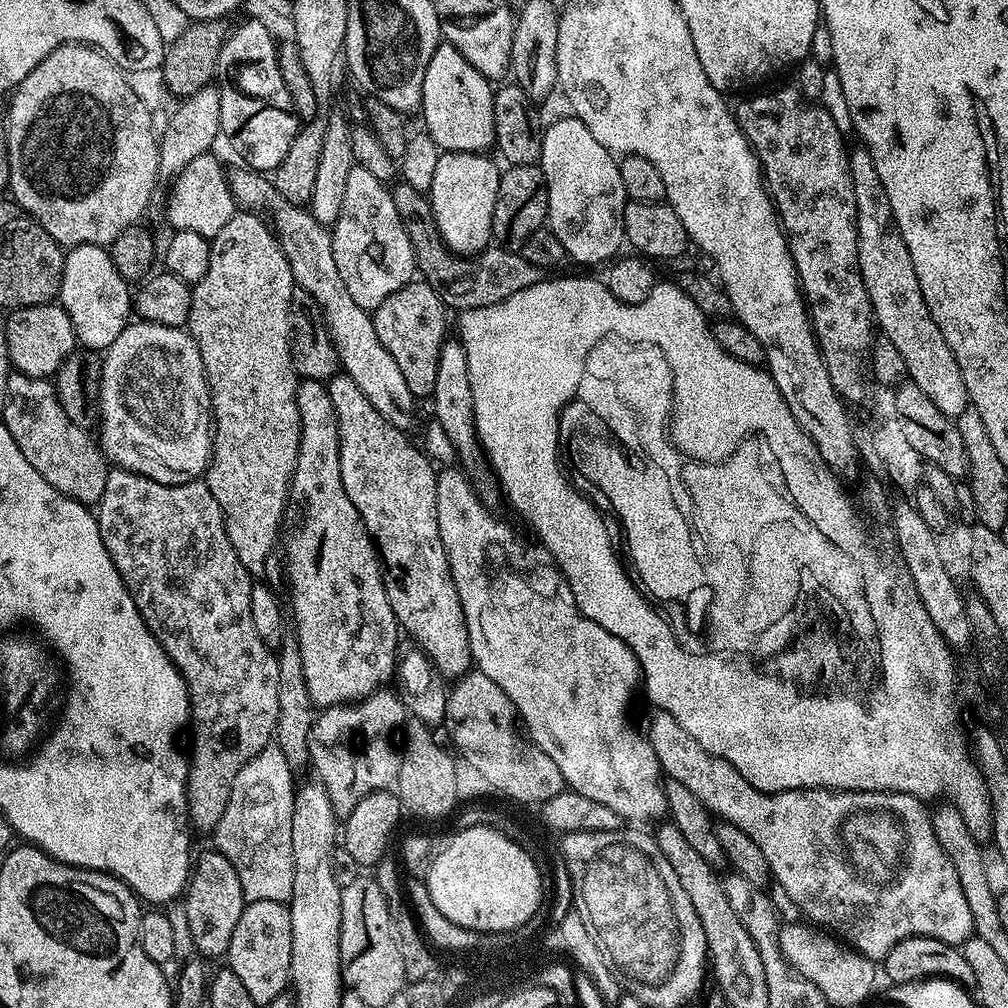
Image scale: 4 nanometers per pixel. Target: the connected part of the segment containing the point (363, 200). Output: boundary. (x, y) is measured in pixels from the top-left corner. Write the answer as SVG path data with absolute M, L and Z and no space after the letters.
M357 166L350 170L346 178L342 214L338 214L330 231L338 274L350 298L354 298L358 306L369 310L382 306L394 290L402 290L402 286L417 275L414 250L410 246L410 238L406 238L402 217L398 214L398 206L394 206L389 185L369 171Z

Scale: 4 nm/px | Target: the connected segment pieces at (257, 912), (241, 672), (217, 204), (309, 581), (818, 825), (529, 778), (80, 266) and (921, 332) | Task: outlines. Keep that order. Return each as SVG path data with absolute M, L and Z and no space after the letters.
M247 901L242 910L242 918L238 918L238 926L234 926L234 934L230 938L230 946L226 953L226 967L238 974L242 987L254 998L257 1006L267 1006L274 998L285 995L290 984L290 914L287 903L278 901Z
M109 467L108 477L106 478L106 490L102 490L100 502L98 505L98 519L100 522L100 533L102 534L102 542L106 546L106 550L110 554L110 558L114 562L114 566L118 570L118 574L122 574L122 582L126 586L126 590L130 590L130 598L134 598L134 606L138 606L138 614L142 614L142 618L146 622L146 626L154 634L154 638L158 638L158 642L162 646L162 650L166 650L166 654L174 662L174 666L182 674L182 678L188 687L188 697L192 703L192 714L190 717L190 736L192 732L192 752L190 748L190 763L188 766L188 818L193 829L211 833L215 829L216 824L222 818L222 814L226 810L226 802L230 802L230 794L234 786L234 778L238 778L238 774L242 770L242 766L249 764L262 749L273 743L274 733L276 731L276 723L278 722L278 662L276 661L277 653L269 648L266 642L262 642L262 638L258 638L258 630L254 630L254 618L250 618L250 594L252 593L253 577L250 570L246 566L242 566L242 562L238 562L238 554L234 554L234 546L230 546L230 538L226 534L226 526L224 525L224 515L218 506L218 502L214 502L214 494L210 494L207 483L203 479L191 480L185 484L163 484L162 482L154 482L150 478L146 478L137 472L131 472L125 468Z
M203 152L176 175L171 181L168 192L168 220L171 226L178 232L193 232L202 234L209 238L218 234L226 222L236 215L238 205L232 196L232 191L228 185L228 174L225 165L220 165L215 160L212 152Z
M301 379L296 385L296 401L298 402L298 414L300 415L300 445L298 446L298 458L296 459L296 465L292 471L292 482L288 485L288 505L284 511L284 527L282 529L282 568L286 573L286 584L288 580L288 596L292 599L292 612L290 608L290 620L296 623L296 629L294 629L294 635L298 646L302 650L302 670L306 673L306 690L310 694L313 705L317 709L323 710L325 708L333 708L335 704L346 704L349 702L355 702L364 699L365 696L371 694L371 692L377 691L381 686L393 679L396 675L398 651L396 652L396 632L398 633L398 625L396 622L396 615L394 610L390 606L388 601L388 595L386 594L386 586L384 585L384 577L382 575L382 561L377 553L376 545L371 536L368 535L366 526L362 522L362 518L358 514L358 510L354 506L354 502L350 502L350 498L346 494L346 490L342 486L342 470L340 469L340 431L338 430L338 422L336 421L336 411L334 410L334 402L330 402L330 394L328 393L327 383L319 380L306 380Z
M652 708L648 716L648 732L646 728L646 739L648 745L654 750L654 754L660 763L661 773L669 780L682 782L690 791L698 797L698 802L702 802L712 813L713 817L719 818L725 824L738 826L738 830L746 830L754 842L758 842L758 850L762 850L762 855L766 857L766 862L772 871L772 880L800 907L801 913L813 925L824 930L831 930L845 945L851 946L873 962L883 961L886 954L907 936L925 936L926 938L938 938L938 942L947 944L963 945L969 936L973 935L970 907L966 902L966 897L962 892L962 885L958 880L958 874L954 871L954 866L950 863L950 858L946 858L946 850L938 846L938 838L934 838L932 829L932 818L929 809L923 808L921 797L911 796L905 792L839 792L833 788L799 788L789 792L759 792L746 778L740 774L728 762L717 756L711 756L666 710Z
M469 670L453 684L456 685L447 689L444 724L457 750L464 755L465 762L494 791L501 792L504 795L501 797L520 806L543 806L550 798L565 791L562 770L554 766L554 758L550 758L550 754L522 735L516 708L510 698L506 698L498 682L490 682L490 678L478 670Z
M78 244L69 247L64 257L58 302L64 307L66 314L70 314L77 341L88 350L106 350L130 323L134 296L130 291L129 281L118 274L112 261L112 253L107 247Z
M856 146L849 151L848 165L854 182L858 262L875 323L902 354L907 379L916 384L918 390L942 410L942 414L953 418L960 416L962 410L970 407L966 382L950 346L946 346L946 338L942 338L942 330L938 330L926 306L926 298L922 298L918 274L914 274L914 262L910 262L910 250L906 250L906 242L902 242L902 234L890 210L890 198L886 198L882 178L878 178L878 170L874 170L874 158L870 158L867 148Z

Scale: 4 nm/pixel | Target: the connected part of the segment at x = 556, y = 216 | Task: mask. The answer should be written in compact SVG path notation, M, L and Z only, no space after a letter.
M567 114L556 120L540 137L540 158L538 166L544 171L548 187L547 227L562 242L567 259L580 264L600 264L611 261L621 251L624 238L624 205L626 197L622 186L622 174L617 157L609 152L575 114Z

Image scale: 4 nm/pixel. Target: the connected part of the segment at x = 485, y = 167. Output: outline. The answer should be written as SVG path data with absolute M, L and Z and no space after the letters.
M441 151L438 167L434 170L434 182L430 199L434 210L434 222L438 222L438 230L451 252L459 252L462 256L473 257L483 253L493 243L492 219L494 218L494 202L498 198L501 165L491 160L491 155L482 152L445 152Z

